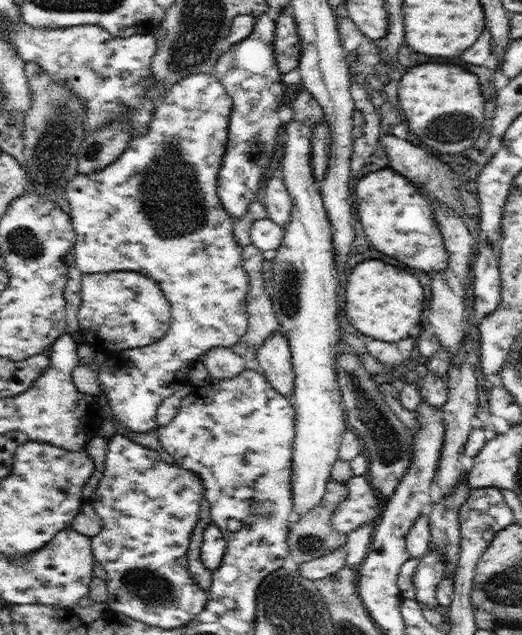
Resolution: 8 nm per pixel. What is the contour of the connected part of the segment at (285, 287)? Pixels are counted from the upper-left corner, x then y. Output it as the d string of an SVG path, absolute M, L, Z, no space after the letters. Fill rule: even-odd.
M303 86L290 104L293 118L284 125L287 133L284 156L281 161L283 180L292 200L291 218L284 226L283 242L277 246L273 260L273 290L270 293L281 330L286 334L292 354L292 367L295 373L295 390L290 396L294 408L295 436L292 456L292 499L293 521L302 514L314 509L323 498L331 468L338 459L338 450L344 432L349 428L346 412L342 404L342 392L337 386L336 366L342 348L340 346L339 306L337 306L337 265L333 256L333 229L321 196L320 185L314 177L312 165L313 129L323 120L324 110Z

